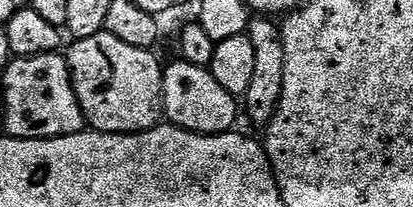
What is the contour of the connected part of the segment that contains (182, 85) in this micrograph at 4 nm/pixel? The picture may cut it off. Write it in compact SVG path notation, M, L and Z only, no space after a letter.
M183 60L167 63L164 66L164 114L167 121L179 130L188 130L192 134L227 134L233 129L238 114L237 99L218 80L214 80L211 69L195 66Z

